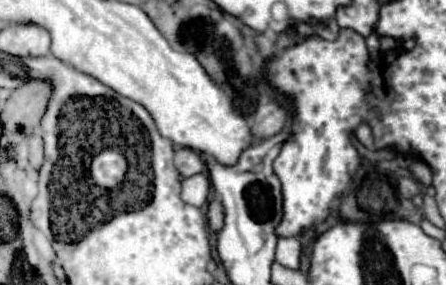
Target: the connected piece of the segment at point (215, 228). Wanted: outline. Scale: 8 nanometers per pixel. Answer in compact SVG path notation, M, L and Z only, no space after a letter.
M212 200L208 204L208 226L212 232L220 232L224 224L224 214L222 214L222 204L218 200Z

